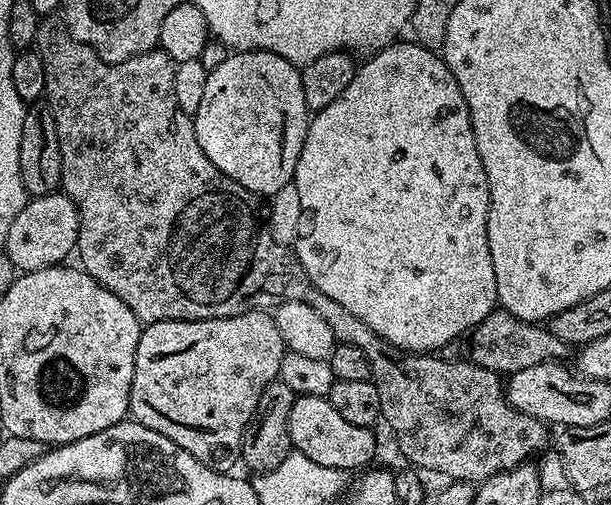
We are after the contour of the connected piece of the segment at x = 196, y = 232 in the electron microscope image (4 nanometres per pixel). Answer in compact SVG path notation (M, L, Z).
M46 17L41 20L36 29L34 47L40 53L40 61L44 61L44 81L46 82L46 94L44 102L49 107L52 117L56 117L56 137L60 141L60 157L62 158L62 185L61 190L76 205L80 217L80 233L78 234L78 245L76 248L76 259L83 271L96 280L108 293L116 293L132 313L136 313L138 322L145 325L156 321L172 321L173 319L223 319L239 315L245 311L260 311L273 309L288 301L300 301L304 305L312 305L324 321L328 321L328 329L332 329L335 340L338 343L347 343L360 349L364 357L370 362L370 379L376 385L380 393L380 409L384 423L394 430L394 439L398 442L398 451L415 468L423 467L426 471L435 471L438 475L447 475L450 481L461 481L481 485L486 479L491 479L496 473L507 471L513 467L519 467L521 463L531 458L533 451L542 451L546 447L547 424L540 419L533 419L524 413L520 413L506 399L506 388L503 376L497 375L492 369L484 369L480 365L463 361L463 363L449 363L446 359L438 359L434 353L415 353L412 351L401 351L396 345L384 341L375 331L368 329L360 317L352 317L344 305L332 301L332 297L324 297L316 285L304 273L297 255L293 250L280 245L272 237L269 226L258 216L259 196L254 195L244 185L236 185L232 177L220 173L212 161L200 149L200 141L196 141L194 132L194 120L191 116L176 105L176 89L172 89L174 80L175 62L161 49L145 51L139 55L128 57L119 63L104 61L88 45L84 45L76 36L72 35L65 22L58 17Z

